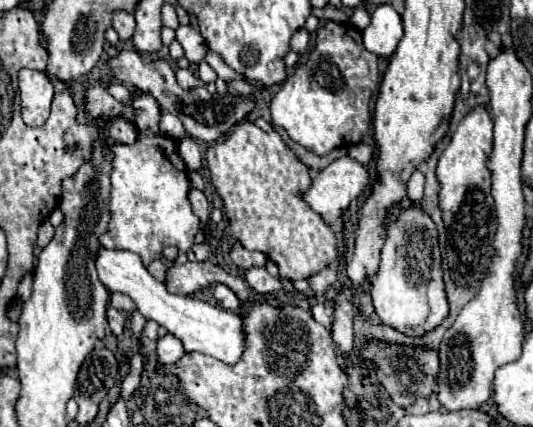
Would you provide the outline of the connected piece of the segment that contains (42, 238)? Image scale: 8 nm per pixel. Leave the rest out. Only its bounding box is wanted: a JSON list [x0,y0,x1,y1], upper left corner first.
[37,221,55,249]

